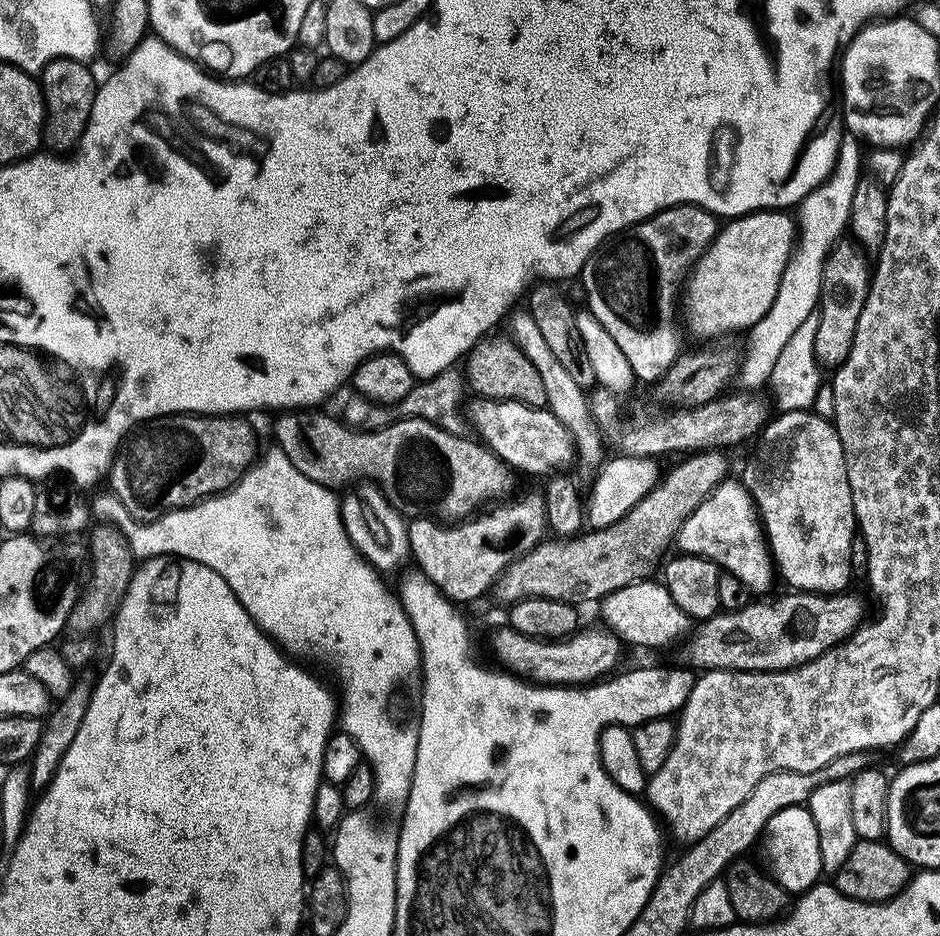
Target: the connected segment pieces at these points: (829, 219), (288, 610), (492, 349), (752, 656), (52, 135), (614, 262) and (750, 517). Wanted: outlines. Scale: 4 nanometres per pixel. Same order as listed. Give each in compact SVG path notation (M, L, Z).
M846 138L840 147L836 169L831 178L818 190L811 192L798 206L798 239L796 249L792 251L790 262L786 266L786 274L782 278L782 286L778 290L778 298L774 298L774 306L758 326L754 326L747 337L748 349L743 349L738 373L738 384L744 390L762 390L769 385L774 366L782 355L782 350L790 343L810 314L814 314L820 306L822 294L822 274L826 270L826 262L836 245L845 239L852 222L854 210L854 194L858 190L858 182L865 175L864 156L860 153L861 141Z
M276 446L273 447L273 452L268 452L265 456L263 453L262 458L257 459L256 463L241 476L240 482L232 487L229 492L221 492L219 496L214 496L211 500L202 500L198 504L193 504L191 508L183 508L177 512L171 512L160 520L141 522L134 519L126 510L126 506L122 506L119 498L111 494L100 496L96 501L92 500L90 505L91 515L97 521L100 519L100 522L111 522L120 529L120 532L128 539L130 550L137 561L157 560L159 556L167 556L169 558L198 562L202 566L210 566L210 570L214 570L214 574L222 574L222 578L226 578L230 590L234 590L238 602L242 602L242 606L250 614L250 618L254 618L256 625L265 634L272 637L289 657L317 656L320 660L329 660L336 667L337 674L340 675L340 688L344 691L344 700L342 696L342 730L346 735L352 736L354 742L358 742L365 761L374 770L376 800L379 803L389 804L390 807L398 807L397 809L399 809L401 806L407 805L410 798L410 790L414 786L414 774L418 766L420 734L415 727L407 728L406 725L399 724L392 717L392 699L395 698L400 684L406 683L415 672L417 675L421 671L420 643L416 637L414 626L406 614L406 610L400 605L397 593L393 589L391 592L384 585L385 577L377 572L371 564L368 564L364 557L361 556L360 551L350 542L350 538L346 534L344 519L342 518L342 504L338 496L336 500L336 496L337 493L333 489L323 488L318 482L310 482L310 478L306 478L306 474L302 474L302 470L298 470L298 466L294 466L294 462L290 462L290 458L286 458L286 454L279 446Z
M507 335L495 336L481 340L468 354L467 387L471 391L473 388L475 395L485 400L513 400L531 408L547 408L546 386L534 368L534 362L530 362L523 350Z
M797 591L792 596L768 600L765 604L753 602L746 610L721 611L713 620L705 620L687 637L683 663L689 669L704 672L791 672L804 664L814 664L828 652L851 641L856 631L865 623L864 600L853 594L821 596L814 592Z
M56 60L44 67L42 87L44 101L48 107L44 144L52 147L49 149L53 153L71 153L86 134L86 126L90 126L90 118L94 114L94 102L98 91L98 79L96 80L95 74L90 69L88 64L79 64L77 60Z
M679 204L676 208L667 208L664 212L652 216L649 220L636 224L633 228L627 228L625 232L618 236L613 236L603 248L599 248L590 258L590 262L585 266L582 273L582 281L584 280L584 292L588 295L587 311L594 314L594 318L598 318L598 322L602 322L602 326L606 326L606 330L613 336L614 342L618 342L618 346L622 349L622 354L626 354L626 362L630 362L630 366L634 370L637 381L641 385L649 384L655 386L663 380L664 376L671 368L680 361L682 349L680 349L680 328L676 325L676 315L682 312L682 289L685 287L686 281L692 274L693 268L700 259L708 252L708 247L716 241L717 234L720 233L722 224L713 212L708 212L705 208L699 208L696 204Z
M725 482L717 486L708 499L698 506L698 510L683 524L678 533L678 548L685 556L701 556L707 560L712 560L720 565L727 575L738 578L748 587L749 592L759 594L768 592L772 588L772 583L777 583L778 573L774 567L772 553L769 549L765 533L762 531L762 521L760 514L756 510L756 504L752 501L752 495L743 483Z

